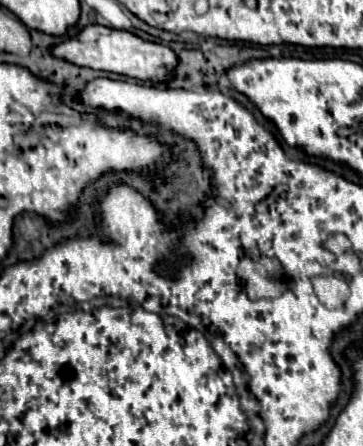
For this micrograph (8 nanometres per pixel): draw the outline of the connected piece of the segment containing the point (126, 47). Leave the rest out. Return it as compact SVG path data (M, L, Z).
M89 24L83 30L79 30L73 38L67 38L65 42L51 46L51 54L77 66L89 66L95 70L115 72L137 80L153 80L153 82L167 80L173 66L177 66L177 56L171 48L155 42L145 42L139 36L133 36L131 32L121 32L99 24Z

